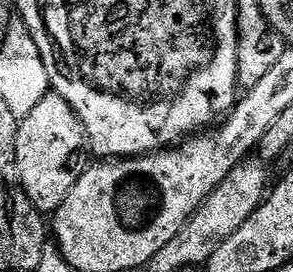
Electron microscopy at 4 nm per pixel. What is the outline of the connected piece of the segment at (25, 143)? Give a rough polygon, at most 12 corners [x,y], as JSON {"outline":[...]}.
{"outline":[[58,93],[16,128],[26,196],[51,215],[82,173],[86,135]]}

